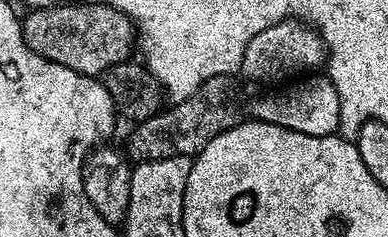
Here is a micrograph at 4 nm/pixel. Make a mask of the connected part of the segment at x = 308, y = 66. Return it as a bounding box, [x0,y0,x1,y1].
[240,20,327,83]

